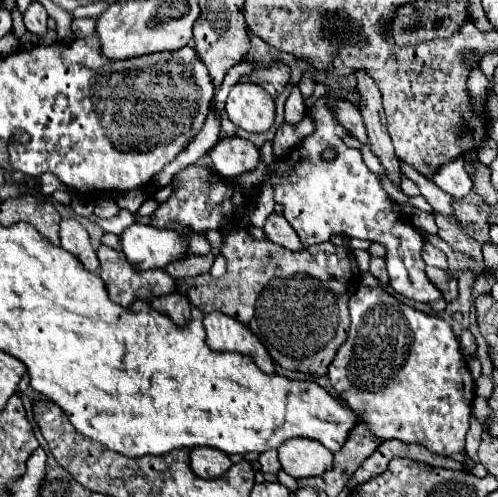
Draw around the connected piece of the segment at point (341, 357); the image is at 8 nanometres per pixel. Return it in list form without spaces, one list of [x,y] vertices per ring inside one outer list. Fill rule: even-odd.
[[[360,286],[358,292],[352,294],[350,320],[348,340],[340,346],[328,370],[332,388],[338,396],[346,400],[346,404],[358,414],[360,422],[380,440],[396,438],[408,444],[422,444],[440,456],[460,454],[470,428],[476,384],[450,324],[440,316],[430,316],[418,310],[414,312],[414,308],[402,304],[380,286]]]

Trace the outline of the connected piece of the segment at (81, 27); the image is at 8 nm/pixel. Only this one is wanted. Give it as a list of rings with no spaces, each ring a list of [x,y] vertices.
[[[74,18],[72,20],[72,32],[76,34],[76,38],[90,36],[94,32],[94,26],[96,26],[96,18]]]

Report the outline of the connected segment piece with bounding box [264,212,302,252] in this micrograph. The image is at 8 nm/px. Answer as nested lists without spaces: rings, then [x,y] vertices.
[[[272,212],[268,216],[268,220],[264,224],[264,234],[266,234],[268,240],[272,240],[272,242],[276,242],[276,244],[280,244],[280,246],[284,246],[288,250],[294,250],[294,252],[302,250],[300,238],[296,236],[294,228],[286,222],[286,218],[282,214]]]

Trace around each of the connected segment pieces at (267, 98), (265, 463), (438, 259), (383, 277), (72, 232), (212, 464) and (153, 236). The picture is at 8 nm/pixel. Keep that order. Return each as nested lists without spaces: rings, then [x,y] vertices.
[[[252,82],[234,84],[224,104],[226,116],[248,132],[266,132],[274,122],[274,110],[274,98]]]
[[[268,450],[268,452],[260,454],[258,462],[260,462],[260,466],[262,466],[262,468],[260,468],[262,472],[272,472],[272,474],[276,474],[276,472],[280,470],[280,462],[278,462],[276,450]]]
[[[426,242],[426,244],[424,244],[422,258],[424,258],[424,262],[426,262],[428,266],[436,266],[436,268],[442,268],[442,270],[446,270],[446,268],[448,268],[444,252],[442,252],[440,248],[436,248],[434,244],[430,244],[430,242]]]
[[[372,258],[370,260],[370,272],[380,280],[382,288],[388,288],[388,272],[386,272],[384,258]]]
[[[66,218],[66,220],[60,222],[60,240],[62,240],[62,246],[70,254],[74,254],[86,268],[90,268],[90,270],[98,268],[96,252],[94,252],[92,244],[90,244],[88,232],[86,232],[86,228],[78,220]]]
[[[192,448],[190,466],[200,478],[218,478],[232,466],[232,462],[228,454],[216,448]]]
[[[132,224],[120,234],[126,260],[138,270],[166,268],[172,260],[186,256],[186,240],[174,230],[158,230],[150,224]]]

